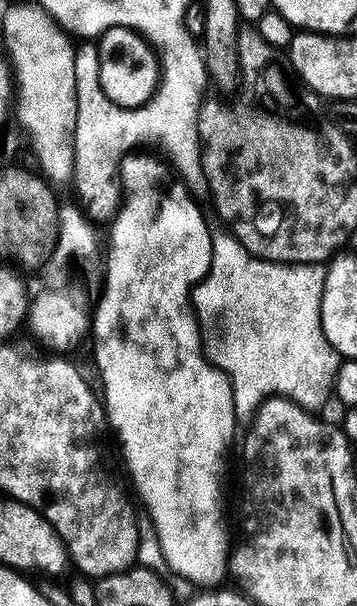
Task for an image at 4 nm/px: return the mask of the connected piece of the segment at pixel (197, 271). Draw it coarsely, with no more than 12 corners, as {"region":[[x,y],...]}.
{"region":[[130,152],[93,355],[169,566],[230,572],[214,234]]}

